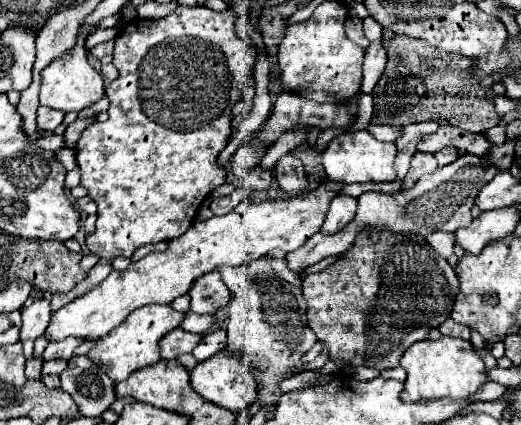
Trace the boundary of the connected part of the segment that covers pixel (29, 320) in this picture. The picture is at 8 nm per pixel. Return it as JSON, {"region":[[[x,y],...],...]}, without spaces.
{"region":[[[37,299],[33,305],[25,307],[23,311],[23,327],[21,327],[21,341],[25,339],[37,339],[43,335],[43,331],[49,325],[51,319],[51,301],[49,299]]]}

